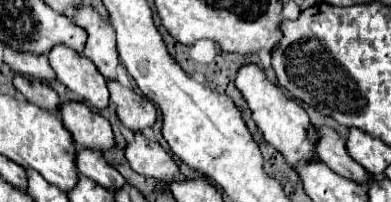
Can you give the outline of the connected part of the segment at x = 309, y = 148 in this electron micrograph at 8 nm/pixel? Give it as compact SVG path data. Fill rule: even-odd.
M253 63L241 65L237 69L235 85L241 91L243 99L247 101L247 105L253 113L253 121L261 129L265 141L269 145L273 145L287 159L289 165L295 165L299 159L313 159L313 155L315 155L315 131L313 131L311 121L309 121L309 115L305 113L305 109L295 99L291 99L277 85L273 85L265 77L265 71Z

